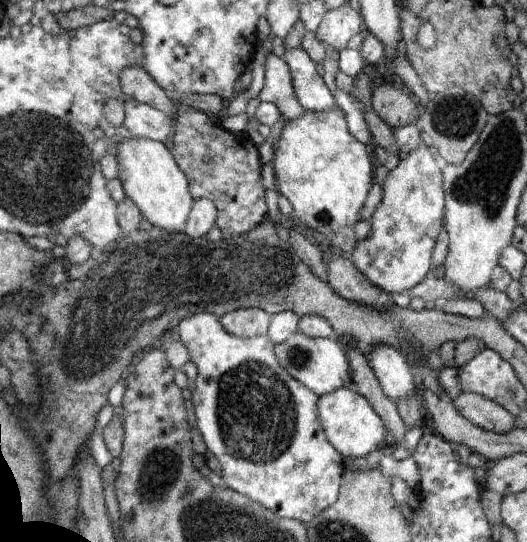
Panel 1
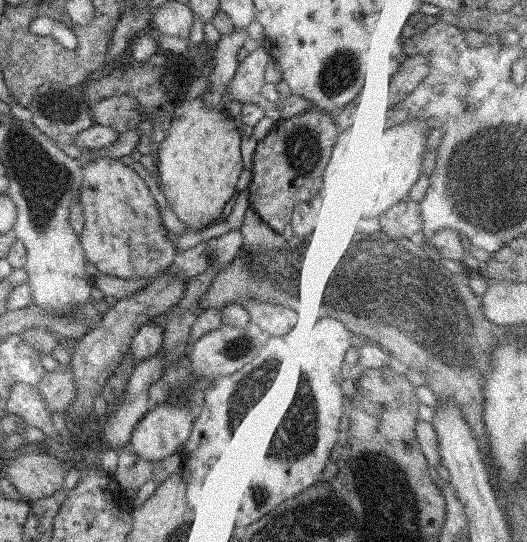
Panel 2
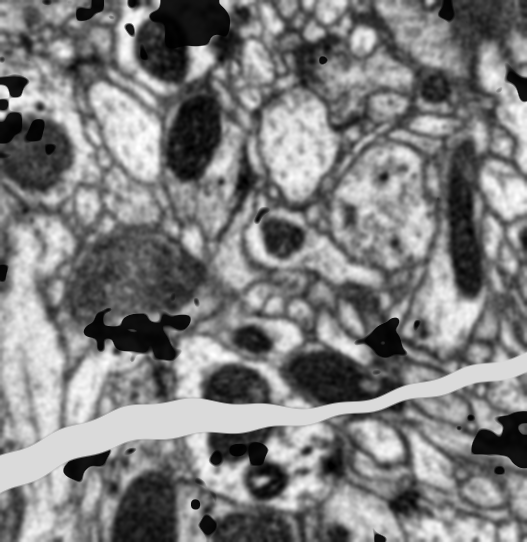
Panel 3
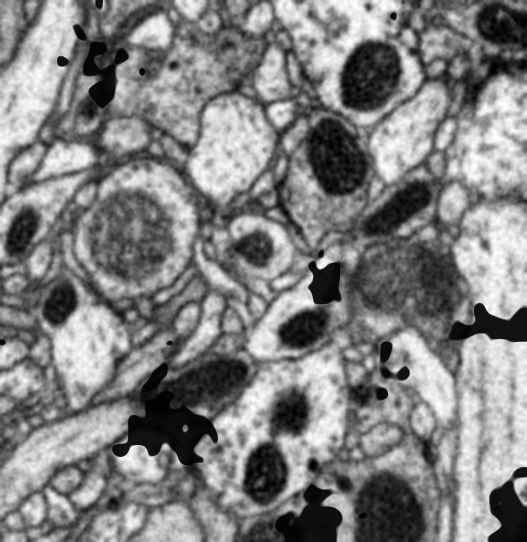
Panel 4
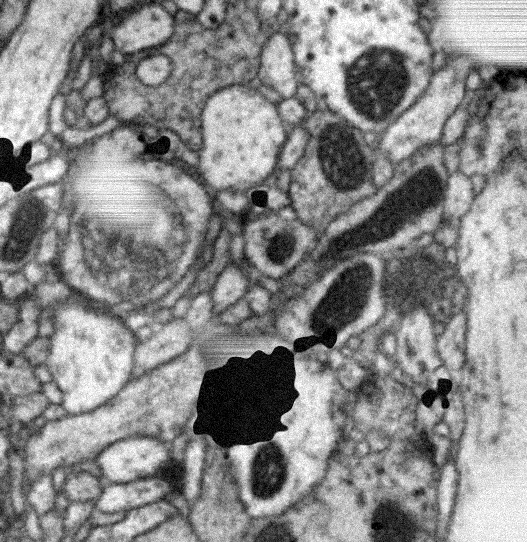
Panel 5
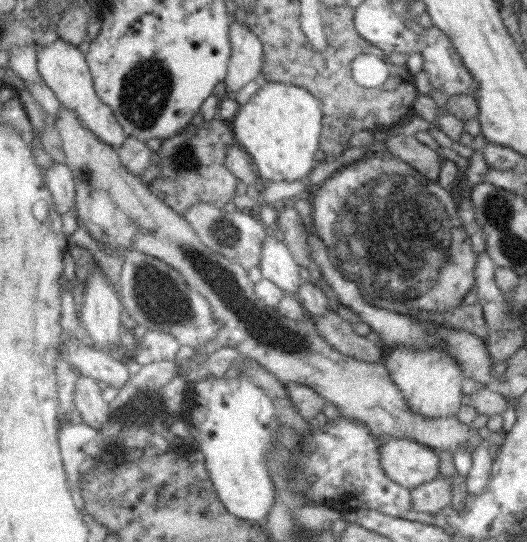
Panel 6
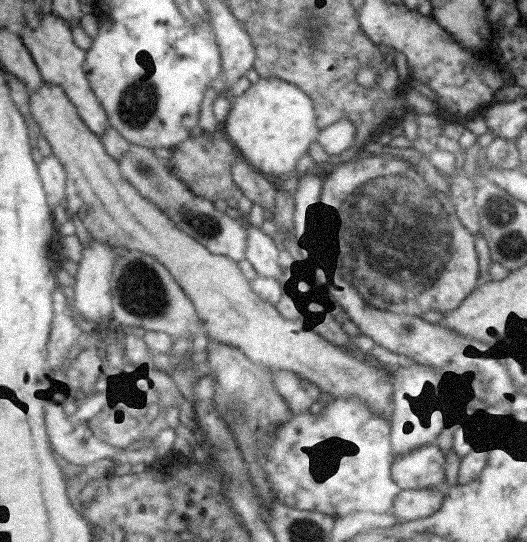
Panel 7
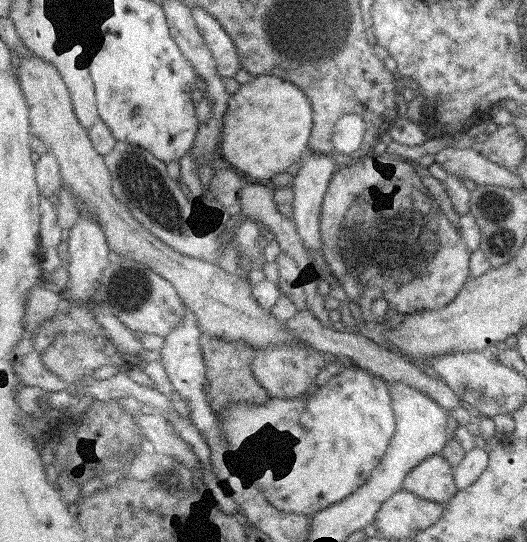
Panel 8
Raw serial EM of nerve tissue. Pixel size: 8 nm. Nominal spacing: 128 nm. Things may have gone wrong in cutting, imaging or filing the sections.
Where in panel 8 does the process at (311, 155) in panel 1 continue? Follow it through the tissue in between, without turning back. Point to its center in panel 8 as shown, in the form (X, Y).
(265, 127)

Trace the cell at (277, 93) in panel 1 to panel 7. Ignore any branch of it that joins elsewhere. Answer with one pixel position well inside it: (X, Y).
(236, 52)

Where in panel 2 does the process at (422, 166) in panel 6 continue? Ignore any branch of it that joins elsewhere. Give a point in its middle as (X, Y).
(122, 113)

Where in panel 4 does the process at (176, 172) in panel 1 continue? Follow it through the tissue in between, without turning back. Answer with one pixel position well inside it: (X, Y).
(405, 140)

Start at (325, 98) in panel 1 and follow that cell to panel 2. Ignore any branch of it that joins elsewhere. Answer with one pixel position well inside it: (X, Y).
(225, 61)

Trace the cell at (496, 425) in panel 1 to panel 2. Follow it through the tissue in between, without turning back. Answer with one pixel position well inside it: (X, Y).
(56, 390)

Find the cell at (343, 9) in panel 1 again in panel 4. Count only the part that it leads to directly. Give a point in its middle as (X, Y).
(191, 0)

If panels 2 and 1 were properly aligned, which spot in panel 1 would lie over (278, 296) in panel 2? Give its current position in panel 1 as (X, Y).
(234, 299)

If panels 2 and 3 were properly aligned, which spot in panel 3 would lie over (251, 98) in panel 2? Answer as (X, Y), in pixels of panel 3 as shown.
(259, 81)

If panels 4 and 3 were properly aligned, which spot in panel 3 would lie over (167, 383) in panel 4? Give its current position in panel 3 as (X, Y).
(361, 372)

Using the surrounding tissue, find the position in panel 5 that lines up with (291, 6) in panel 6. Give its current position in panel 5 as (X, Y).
(235, 6)

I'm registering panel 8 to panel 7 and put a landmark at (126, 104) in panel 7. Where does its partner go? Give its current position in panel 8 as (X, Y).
(124, 107)

